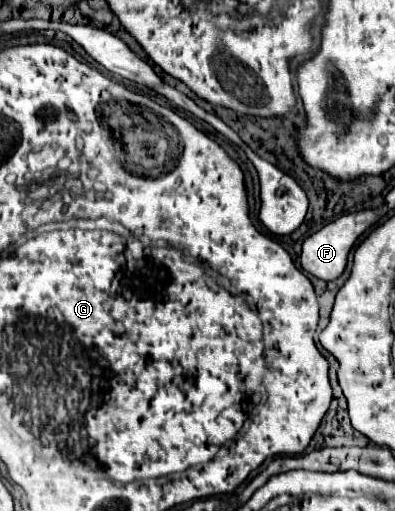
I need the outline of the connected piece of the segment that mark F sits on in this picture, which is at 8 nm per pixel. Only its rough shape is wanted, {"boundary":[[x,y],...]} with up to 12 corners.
{"boundary":[[349,213],[303,241],[307,273],[333,281],[351,247],[379,219]]}

